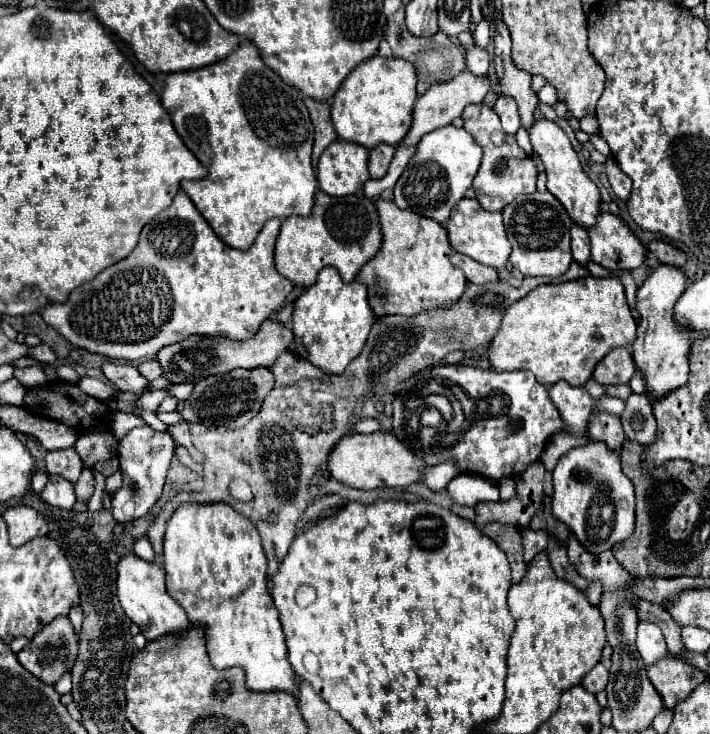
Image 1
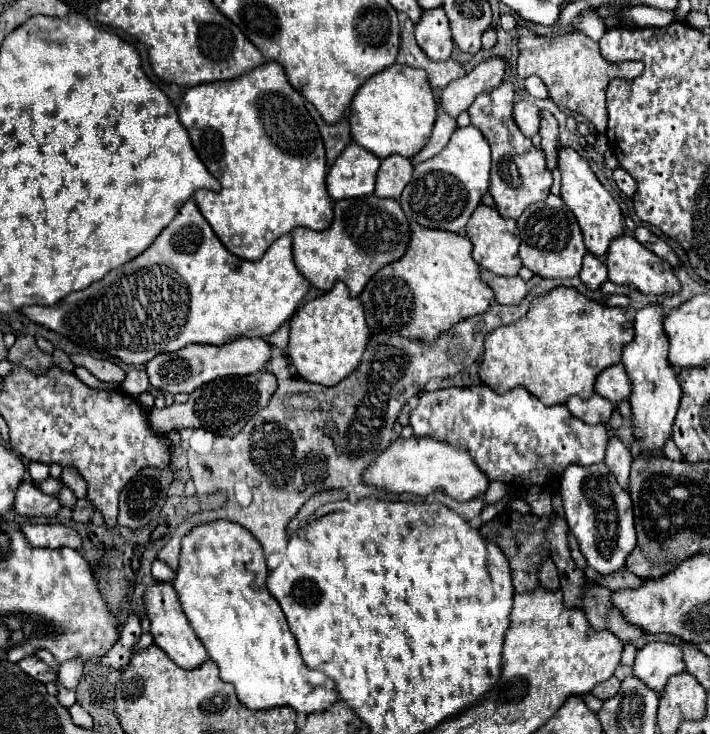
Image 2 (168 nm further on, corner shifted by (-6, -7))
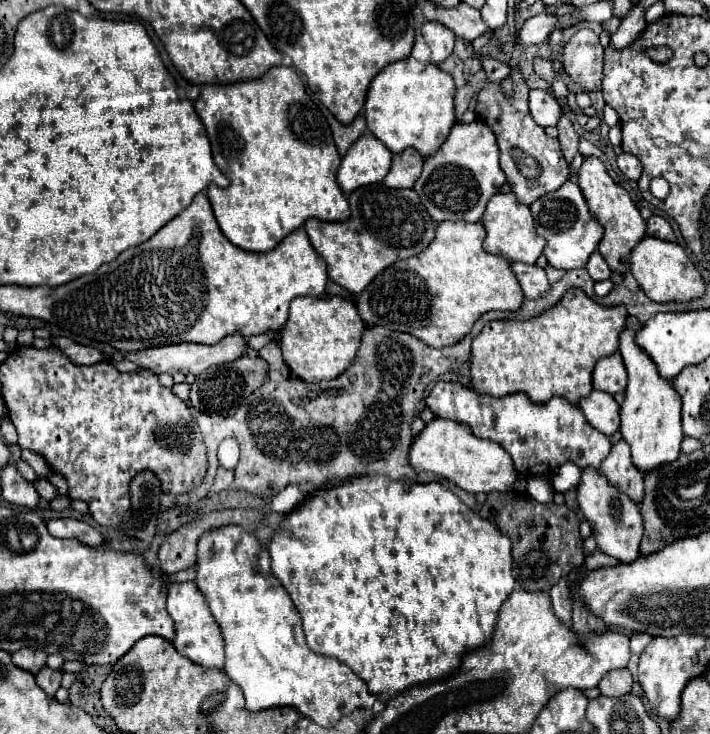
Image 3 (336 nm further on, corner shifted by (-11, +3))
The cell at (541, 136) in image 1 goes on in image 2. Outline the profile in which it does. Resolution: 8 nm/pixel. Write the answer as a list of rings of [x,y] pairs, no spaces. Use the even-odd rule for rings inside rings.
[[[560,148],[560,152],[558,152],[558,168],[562,172],[562,200],[574,212],[574,216],[576,216],[580,228],[582,228],[586,248],[594,256],[604,258],[606,252],[608,252],[610,242],[616,240],[618,236],[622,236],[622,232],[624,232],[624,218],[622,218],[618,202],[600,184],[596,174],[590,170],[588,162],[576,150]]]

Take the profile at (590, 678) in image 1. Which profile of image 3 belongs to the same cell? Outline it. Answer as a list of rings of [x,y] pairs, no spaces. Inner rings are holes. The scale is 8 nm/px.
[[[627,668],[611,670],[599,682],[599,690],[605,696],[623,696],[631,690],[631,686],[633,686],[633,678]]]

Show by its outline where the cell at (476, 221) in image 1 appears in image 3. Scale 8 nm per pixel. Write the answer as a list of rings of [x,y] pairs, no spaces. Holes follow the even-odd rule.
[[[495,194],[491,202],[487,204],[487,210],[481,218],[481,224],[487,230],[483,248],[495,256],[503,256],[509,262],[523,262],[523,264],[535,264],[535,260],[541,256],[545,240],[535,234],[533,218],[529,206],[523,206],[517,202],[515,194]]]

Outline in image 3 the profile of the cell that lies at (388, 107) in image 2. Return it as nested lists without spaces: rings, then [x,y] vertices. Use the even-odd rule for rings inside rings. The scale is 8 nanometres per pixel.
[[[415,58],[393,62],[383,68],[371,82],[365,98],[365,120],[369,132],[379,138],[391,152],[401,152],[413,146],[419,154],[431,156],[447,138],[455,124],[453,114],[453,78],[435,64],[423,64]]]

